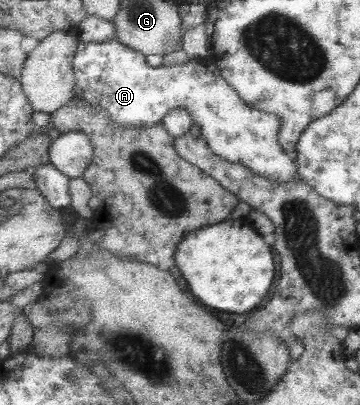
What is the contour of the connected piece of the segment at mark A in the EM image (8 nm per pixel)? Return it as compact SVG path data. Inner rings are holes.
M107 41L107 42L81 42L78 46L77 54L74 58L73 70L76 74L76 87L75 87L75 97L87 101L91 106L95 108L103 108L104 111L108 112L110 119L116 125L125 125L136 126L136 127L149 127L152 128L155 125L161 125L161 120L166 117L167 113L170 113L173 110L189 110L192 117L194 118L195 124L199 126L200 134L202 137L209 143L209 146L223 158L226 158L228 161L244 164L246 167L249 167L253 174L264 176L265 178L276 180L279 182L289 182L289 181L301 181L298 174L298 163L295 159L289 158L285 153L286 150L283 150L280 142L281 128L283 128L283 118L277 116L275 112L265 112L263 110L257 110L253 108L248 102L243 101L242 96L238 93L238 90L235 90L235 87L231 86L230 83L226 81L226 78L223 78L222 71L219 70L217 64L200 64L196 60L185 62L182 64L175 64L171 66L165 66L164 64L158 66L157 68L149 66L147 60L145 60L145 53L139 52L133 47L123 44L121 41Z

